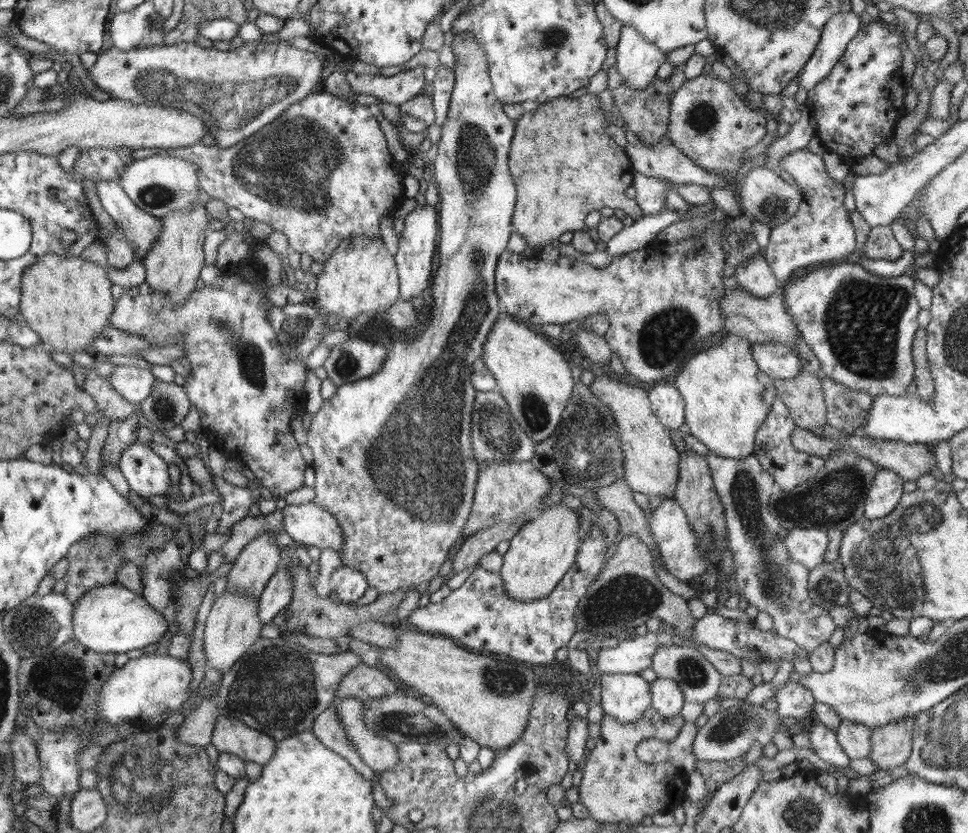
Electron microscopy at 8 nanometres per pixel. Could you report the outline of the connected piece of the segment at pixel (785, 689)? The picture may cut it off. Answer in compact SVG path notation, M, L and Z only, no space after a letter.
M788 679L778 686L774 696L780 716L792 721L809 718L812 715L814 704L816 704L812 691L798 681L792 681L792 679Z

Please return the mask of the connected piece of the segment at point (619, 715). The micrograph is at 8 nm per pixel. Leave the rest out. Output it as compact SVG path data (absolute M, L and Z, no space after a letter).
M599 674L601 707L620 722L634 724L652 706L652 691L639 674Z

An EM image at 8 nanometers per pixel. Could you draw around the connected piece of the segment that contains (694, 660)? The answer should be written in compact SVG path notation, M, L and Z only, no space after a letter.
M666 646L656 649L652 656L652 670L657 678L668 678L678 685L684 695L685 702L704 704L718 695L718 688L723 674L698 651L688 646Z

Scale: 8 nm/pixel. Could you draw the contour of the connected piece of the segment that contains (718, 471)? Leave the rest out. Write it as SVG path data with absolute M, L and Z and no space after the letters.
M708 452L704 457L724 506L728 540L735 562L737 591L734 596L728 597L726 606L736 608L738 600L744 596L752 606L758 608L758 612L770 614L773 629L779 636L788 638L808 651L829 642L837 625L825 608L812 604L808 591L809 568L790 559L788 547L782 541L788 530L769 512L770 498L777 489L775 480L753 454L736 459Z

